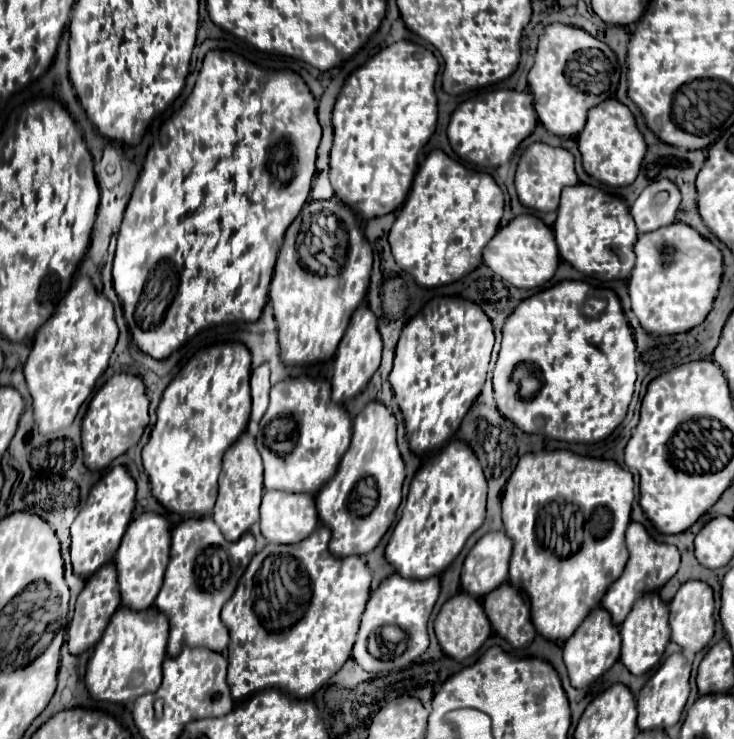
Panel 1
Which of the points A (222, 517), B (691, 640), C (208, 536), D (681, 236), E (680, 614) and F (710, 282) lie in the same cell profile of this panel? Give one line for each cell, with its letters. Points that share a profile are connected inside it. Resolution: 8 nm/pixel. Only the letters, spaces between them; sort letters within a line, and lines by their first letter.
A
B E
C
D F

